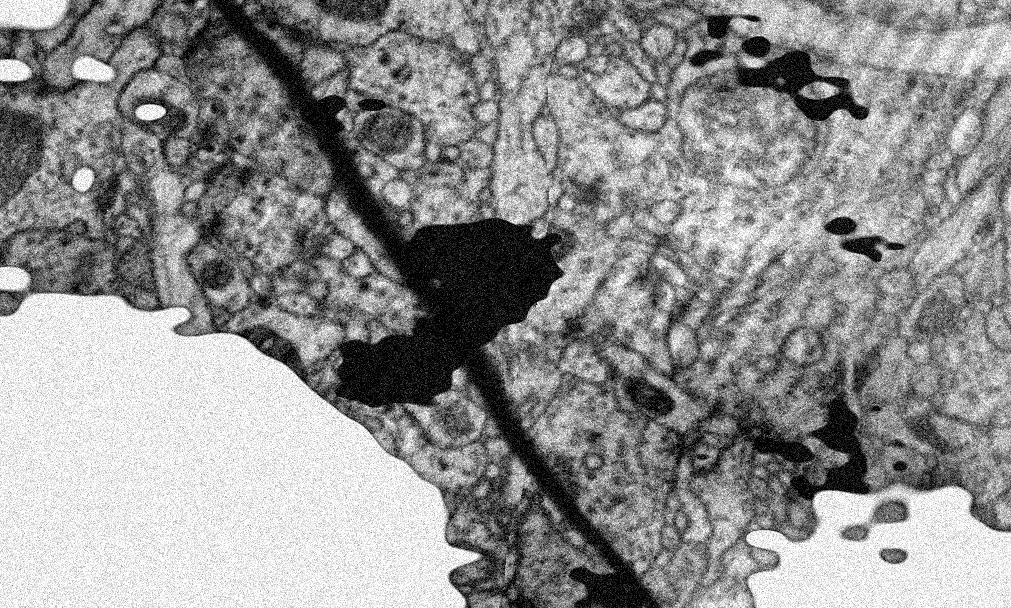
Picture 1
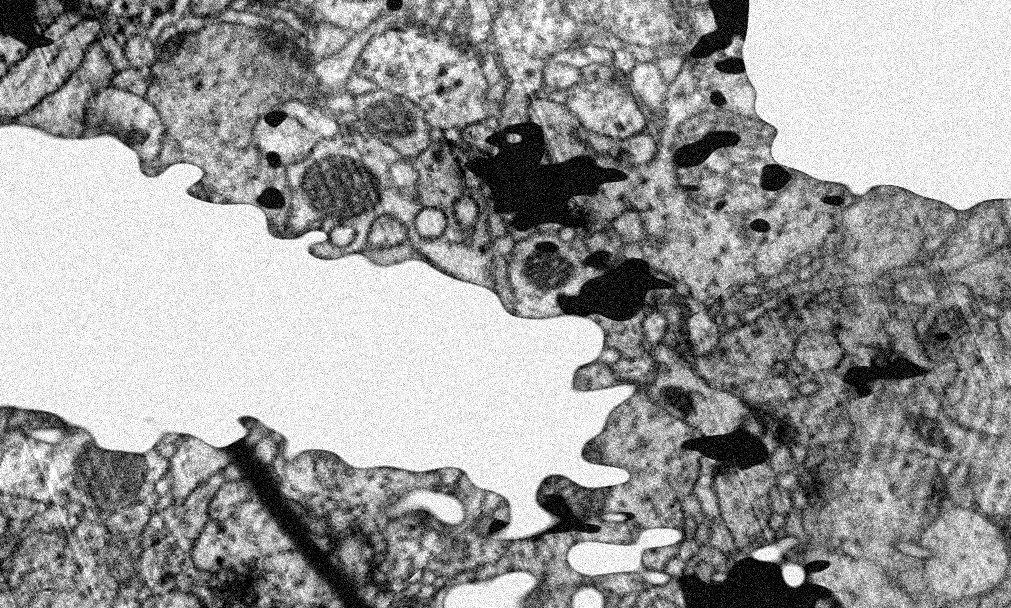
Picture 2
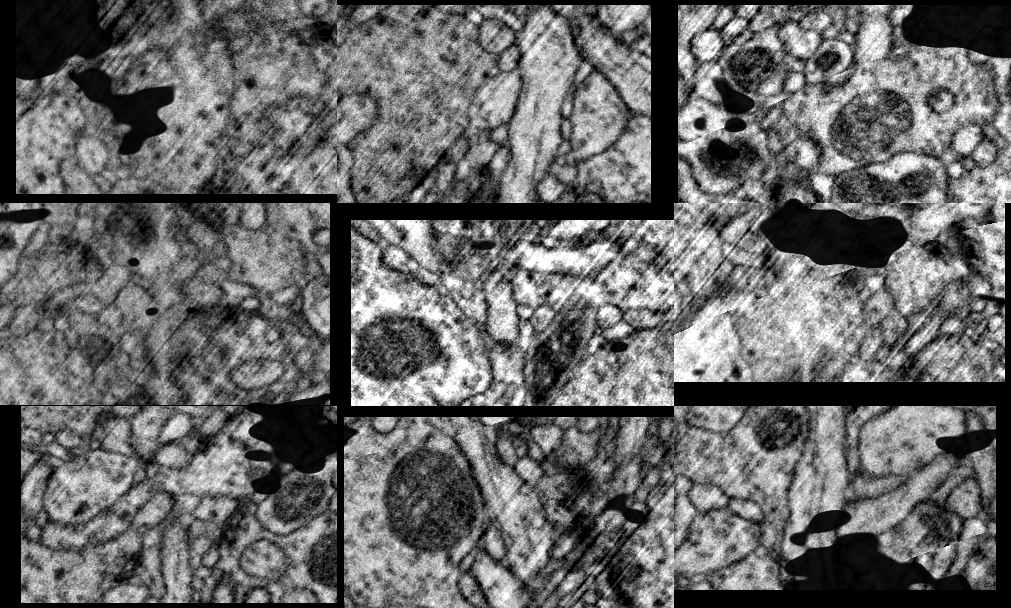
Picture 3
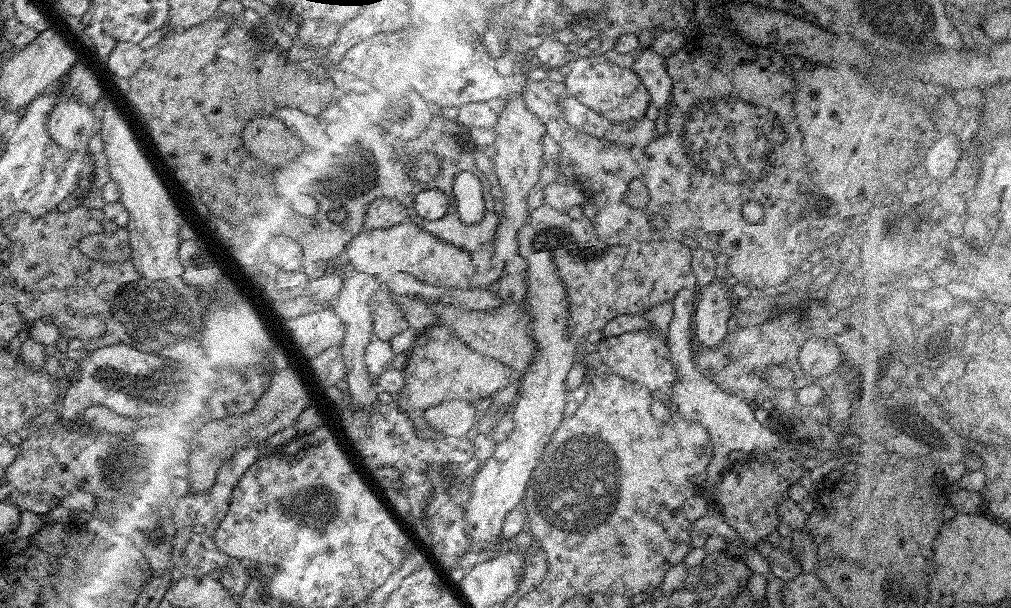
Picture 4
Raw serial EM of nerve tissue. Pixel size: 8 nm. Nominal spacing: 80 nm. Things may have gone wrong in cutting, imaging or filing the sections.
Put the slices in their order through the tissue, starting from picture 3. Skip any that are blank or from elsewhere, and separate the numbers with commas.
3, 4, 2, 1

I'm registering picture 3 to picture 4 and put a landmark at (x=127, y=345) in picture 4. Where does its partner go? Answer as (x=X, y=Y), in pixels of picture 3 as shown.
(x=894, y=155)

